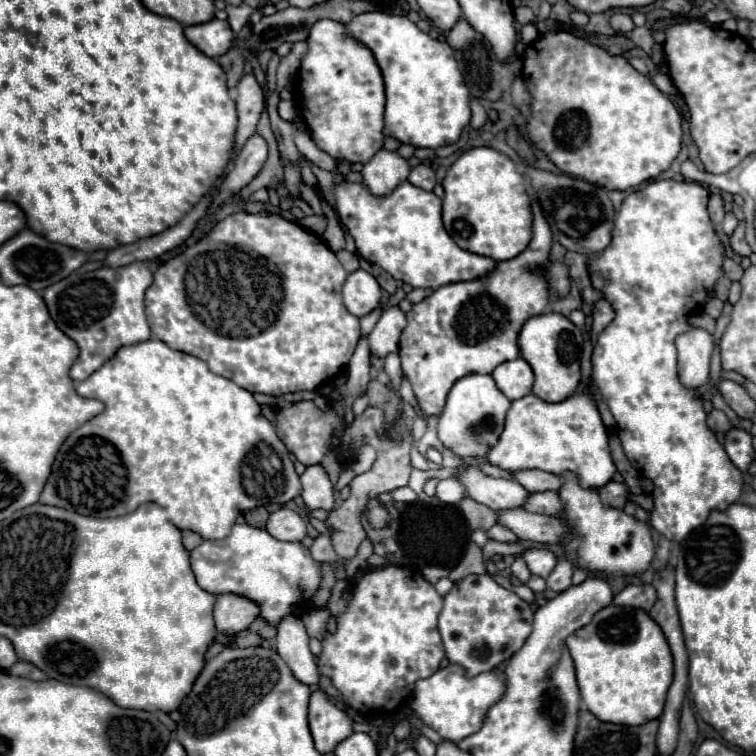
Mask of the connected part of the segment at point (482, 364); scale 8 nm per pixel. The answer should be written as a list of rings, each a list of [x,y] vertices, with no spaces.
[[[536,202],[532,204],[532,210],[534,236],[522,254],[512,260],[498,262],[496,270],[492,270],[486,278],[438,288],[432,296],[412,306],[408,312],[408,328],[400,336],[398,354],[402,370],[418,398],[420,410],[426,416],[440,414],[448,390],[464,374],[490,374],[498,364],[516,360],[520,356],[520,350],[516,350],[516,334],[520,332],[520,326],[532,318],[532,314],[542,314],[546,310],[548,290],[544,290],[544,282],[540,282],[528,266],[548,258],[552,232],[548,230],[548,222],[544,222]]]

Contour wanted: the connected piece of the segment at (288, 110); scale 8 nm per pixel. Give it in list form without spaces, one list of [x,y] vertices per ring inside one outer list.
[[[280,100],[280,104],[278,104],[278,112],[280,112],[280,118],[282,120],[288,120],[288,122],[292,122],[294,118],[296,118],[296,104],[292,102],[292,100]]]

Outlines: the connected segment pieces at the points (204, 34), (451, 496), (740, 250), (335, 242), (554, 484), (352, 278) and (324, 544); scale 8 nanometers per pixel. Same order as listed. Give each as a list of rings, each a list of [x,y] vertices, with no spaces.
[[[212,20],[200,26],[188,26],[184,28],[186,38],[206,56],[210,58],[218,58],[222,54],[226,54],[232,48],[232,30],[230,24],[226,20]]]
[[[446,478],[446,480],[440,480],[436,484],[436,494],[434,496],[444,504],[456,504],[466,494],[464,494],[464,486],[460,486],[460,482],[456,482],[456,478]]]
[[[740,222],[738,228],[734,230],[734,234],[730,236],[730,248],[732,248],[736,254],[740,254],[740,256],[750,256],[750,254],[752,254],[750,246],[748,246],[746,240],[744,240],[744,222]]]
[[[322,199],[321,201],[322,210],[328,220],[326,232],[322,234],[322,240],[330,246],[330,250],[338,252],[338,250],[344,248],[344,230],[340,228],[340,224],[338,224],[338,220],[336,220],[335,211],[332,210],[332,207],[326,200]]]
[[[518,470],[518,472],[512,472],[512,476],[528,492],[558,490],[560,488],[560,478],[556,474],[550,474],[550,472],[542,472],[542,470]]]
[[[356,270],[348,274],[346,284],[342,288],[342,296],[348,312],[360,318],[370,314],[380,304],[382,288],[378,286],[372,274],[368,274],[366,270]]]
[[[308,515],[308,518],[310,523],[319,532],[318,538],[314,540],[314,544],[312,544],[312,548],[310,548],[312,558],[314,558],[316,562],[328,562],[328,564],[334,564],[334,566],[336,566],[336,552],[334,552],[334,548],[332,548],[330,538],[328,538],[327,527],[322,521],[310,515]]]

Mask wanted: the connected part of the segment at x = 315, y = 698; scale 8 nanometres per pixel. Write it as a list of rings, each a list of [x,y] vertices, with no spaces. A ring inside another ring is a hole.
[[[320,690],[310,696],[308,724],[314,746],[320,754],[334,752],[336,744],[354,732],[352,720],[346,716],[346,712],[342,712],[334,702],[330,702],[330,698]]]

